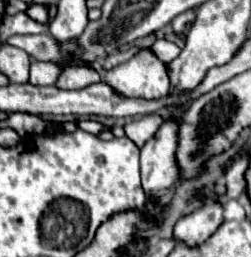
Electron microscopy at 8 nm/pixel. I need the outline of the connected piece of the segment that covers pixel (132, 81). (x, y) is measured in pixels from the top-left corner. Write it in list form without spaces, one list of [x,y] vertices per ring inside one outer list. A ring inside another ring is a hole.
[[[144,49],[130,61],[114,67],[104,79],[126,97],[156,99],[170,89],[168,69],[150,49]]]

